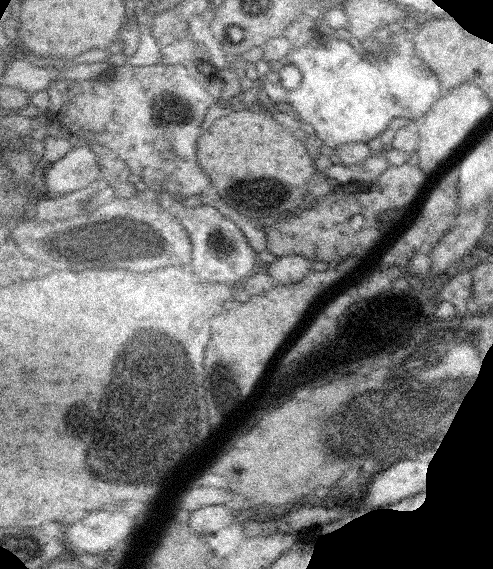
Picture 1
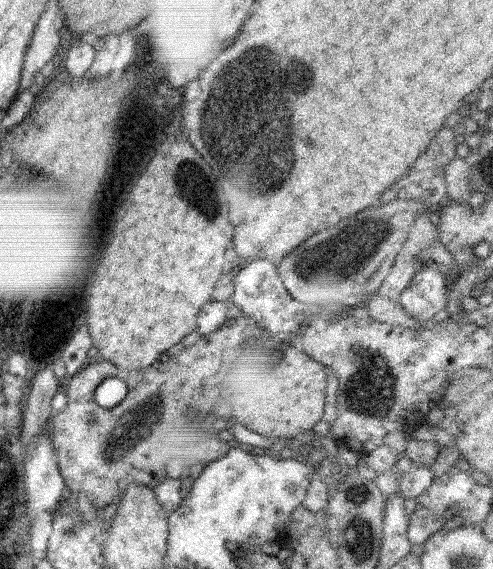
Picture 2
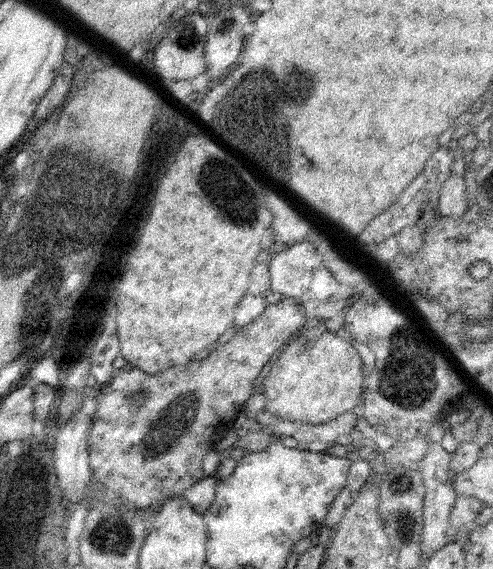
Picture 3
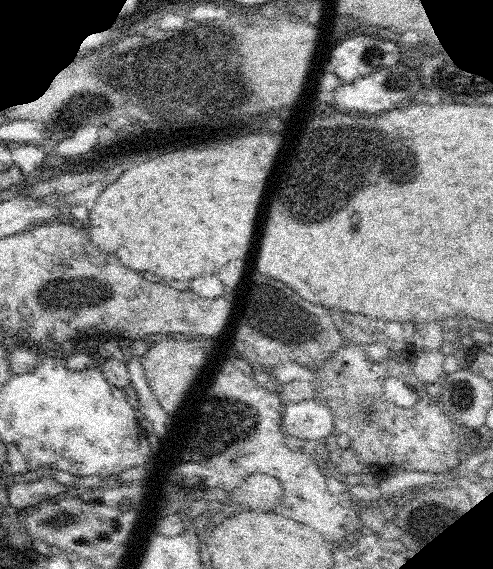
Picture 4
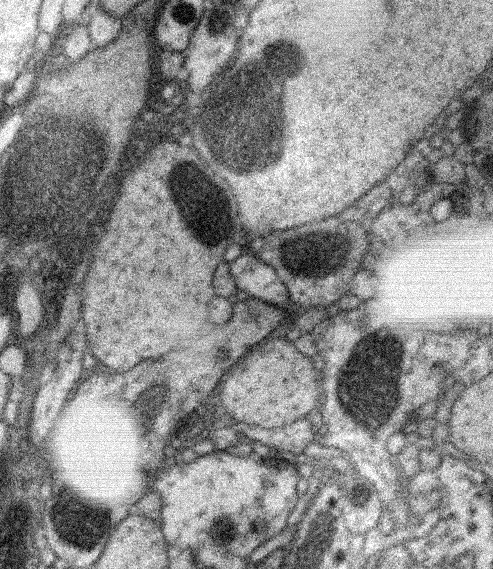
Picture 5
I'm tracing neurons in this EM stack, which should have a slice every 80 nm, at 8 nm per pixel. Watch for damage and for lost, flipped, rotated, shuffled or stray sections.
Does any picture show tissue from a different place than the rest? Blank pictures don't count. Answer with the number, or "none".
none

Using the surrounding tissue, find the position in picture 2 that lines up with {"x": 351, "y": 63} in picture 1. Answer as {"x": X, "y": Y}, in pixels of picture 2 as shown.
{"x": 249, "y": 528}

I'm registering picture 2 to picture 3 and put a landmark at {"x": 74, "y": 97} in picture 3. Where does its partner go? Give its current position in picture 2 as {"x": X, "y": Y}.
{"x": 41, "y": 103}

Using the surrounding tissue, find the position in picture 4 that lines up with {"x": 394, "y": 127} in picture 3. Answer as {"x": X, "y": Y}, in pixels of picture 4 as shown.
{"x": 432, "y": 278}

